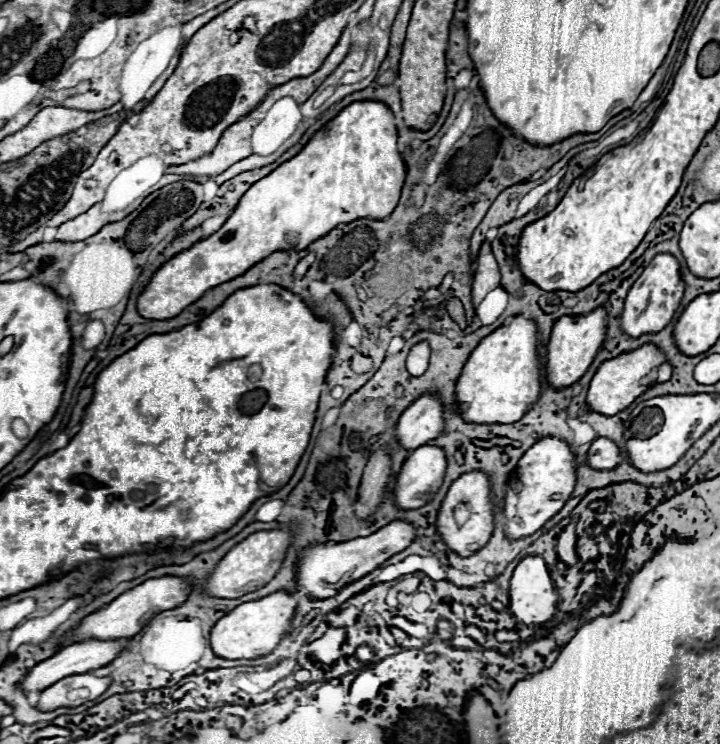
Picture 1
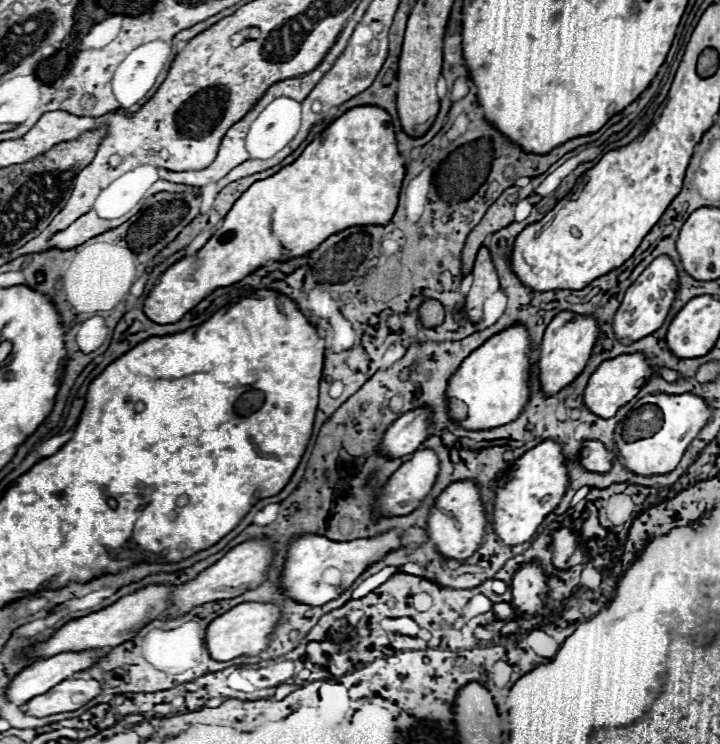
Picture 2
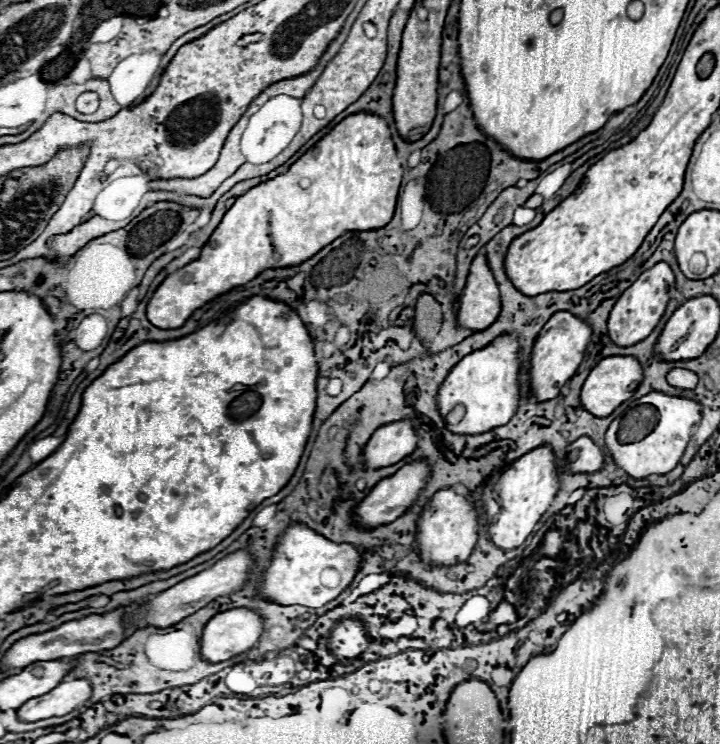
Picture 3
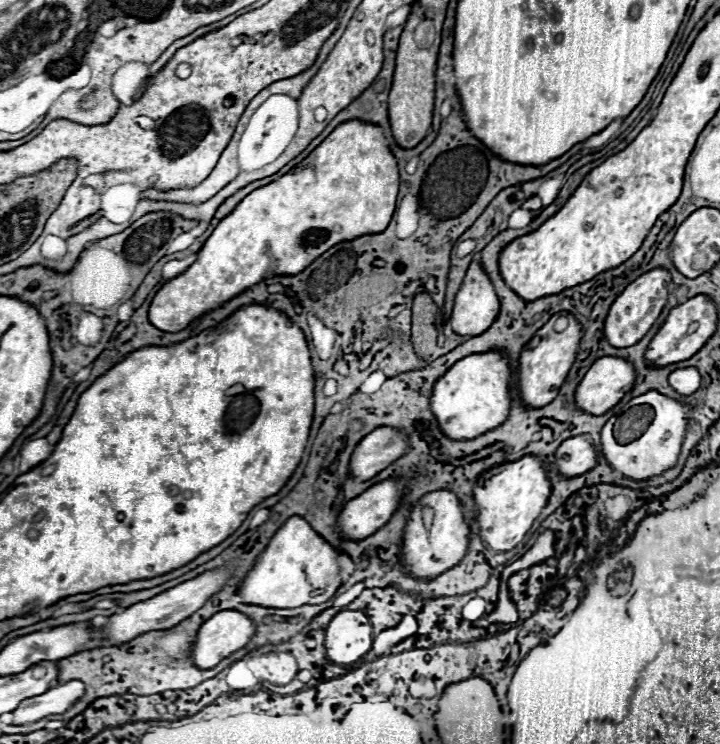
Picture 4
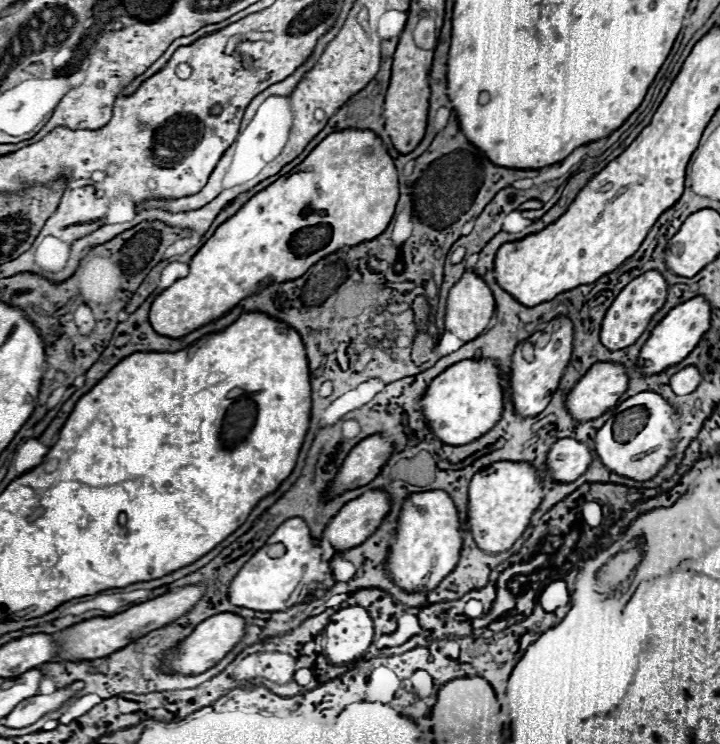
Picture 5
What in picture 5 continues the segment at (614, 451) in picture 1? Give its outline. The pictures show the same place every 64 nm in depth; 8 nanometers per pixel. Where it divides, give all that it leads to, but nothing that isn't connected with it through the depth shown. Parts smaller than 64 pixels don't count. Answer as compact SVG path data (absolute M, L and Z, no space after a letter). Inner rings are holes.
M562 438L548 454L548 472L558 482L574 482L582 476L592 462L592 452L586 442L574 438Z

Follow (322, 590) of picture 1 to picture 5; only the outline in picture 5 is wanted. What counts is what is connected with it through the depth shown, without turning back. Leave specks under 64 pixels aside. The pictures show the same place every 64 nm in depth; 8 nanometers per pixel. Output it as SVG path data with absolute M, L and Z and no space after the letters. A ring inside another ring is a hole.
M290 518L284 524L280 524L278 530L268 538L268 546L282 544L286 548L284 554L278 558L272 558L272 556L268 556L266 546L260 548L244 564L244 568L238 572L238 576L232 580L232 584L228 588L230 602L236 606L252 608L252 610L278 612L278 610L286 610L296 604L302 604L310 596L316 600L324 598L326 590L330 590L336 584L331 561L335 555L344 552L332 554L328 550L328 554L326 554L326 552L322 552L318 540L320 538L312 538L310 528L306 526L306 522L302 518Z

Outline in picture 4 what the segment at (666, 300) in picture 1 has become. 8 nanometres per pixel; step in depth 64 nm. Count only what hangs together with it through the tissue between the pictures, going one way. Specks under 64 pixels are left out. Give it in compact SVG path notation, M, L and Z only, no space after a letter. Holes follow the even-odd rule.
M654 268L642 274L640 278L636 278L632 284L628 284L626 290L610 306L608 318L604 322L606 340L616 348L628 348L628 346L634 346L640 338L644 338L652 328L652 324L656 322L656 318L660 316L662 308L666 306L670 282L672 282L672 276L666 268Z

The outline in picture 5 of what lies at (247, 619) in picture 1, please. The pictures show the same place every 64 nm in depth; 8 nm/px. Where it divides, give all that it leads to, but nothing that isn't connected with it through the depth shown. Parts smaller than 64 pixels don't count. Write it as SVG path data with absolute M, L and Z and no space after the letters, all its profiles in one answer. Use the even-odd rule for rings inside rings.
M232 612L214 614L212 618L206 618L200 626L196 626L196 630L188 638L184 638L184 642L180 642L180 646L176 646L176 650L172 650L172 654L168 654L164 664L168 670L180 672L180 674L206 672L216 662L220 662L238 642L242 642L244 636L246 636L244 618L240 618L238 614L232 614Z

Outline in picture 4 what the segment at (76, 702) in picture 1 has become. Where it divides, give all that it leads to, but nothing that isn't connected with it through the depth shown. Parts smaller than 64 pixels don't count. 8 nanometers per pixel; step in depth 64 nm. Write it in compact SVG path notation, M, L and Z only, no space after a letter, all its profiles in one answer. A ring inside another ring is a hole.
M68 680L36 698L26 698L12 712L12 724L24 726L52 714L64 714L84 696L84 692L86 692L86 686L82 680Z

